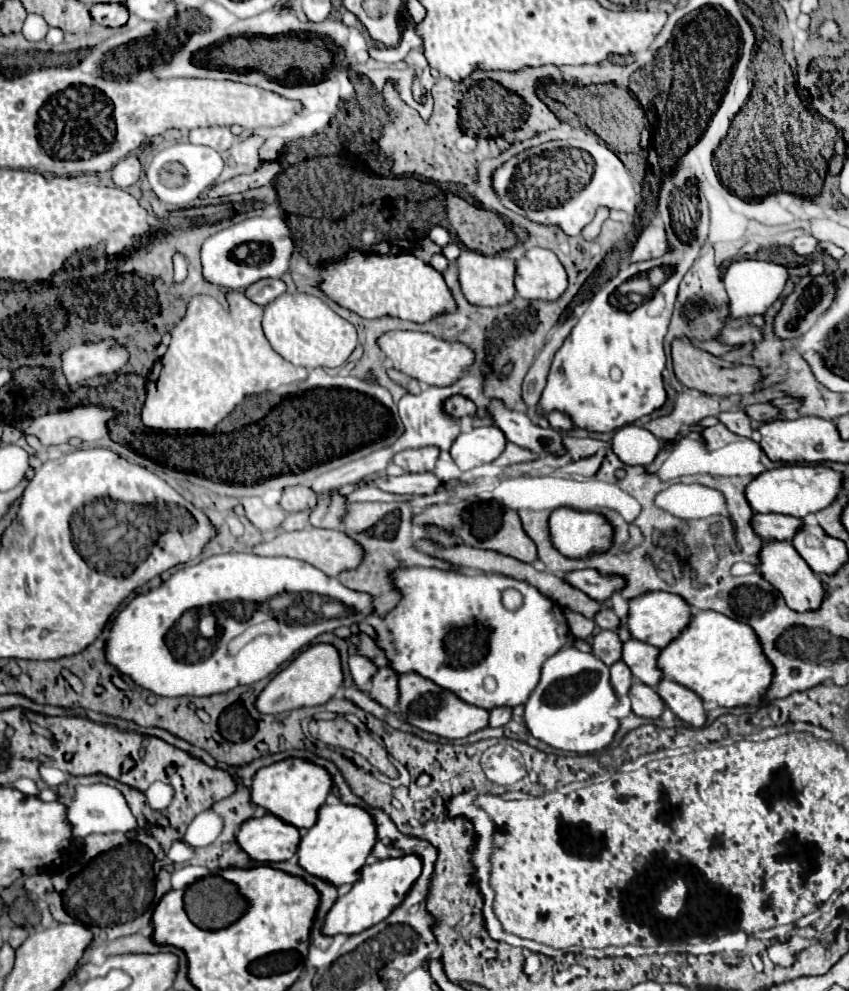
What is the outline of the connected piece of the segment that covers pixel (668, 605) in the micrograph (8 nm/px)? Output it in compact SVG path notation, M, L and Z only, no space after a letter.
M650 591L628 601L628 631L634 639L662 649L680 635L680 631L688 625L690 615L690 607L680 595L666 591Z

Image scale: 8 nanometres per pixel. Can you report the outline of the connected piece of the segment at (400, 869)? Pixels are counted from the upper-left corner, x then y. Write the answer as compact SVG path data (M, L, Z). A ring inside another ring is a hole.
M416 855L382 859L372 865L364 865L360 869L360 879L352 885L352 889L346 895L338 897L336 903L330 907L330 911L324 919L324 925L322 925L322 933L328 937L340 935L340 933L356 935L356 933L362 933L364 929L380 923L382 919L386 919L392 913L394 907L398 907L402 903L408 889L418 879L420 871L422 871L422 861Z

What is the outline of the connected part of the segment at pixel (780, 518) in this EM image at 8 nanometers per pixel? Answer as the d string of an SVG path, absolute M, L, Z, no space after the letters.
M754 513L750 519L750 525L762 541L768 541L768 539L790 541L800 527L800 519L790 515L778 515L778 513L766 513L766 515Z

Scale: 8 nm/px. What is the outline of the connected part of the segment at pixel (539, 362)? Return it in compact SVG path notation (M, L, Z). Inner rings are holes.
M568 321L564 325L560 325L556 329L556 333L548 339L548 343L544 345L544 349L538 353L536 361L532 363L528 375L524 377L524 385L522 385L522 401L526 405L526 409L534 407L538 401L540 401L540 395L544 391L544 385L546 385L546 377L548 377L548 369L550 369L550 363L554 359L554 353L560 349L560 345L564 343L564 339L568 337L570 329L572 329L574 321Z

